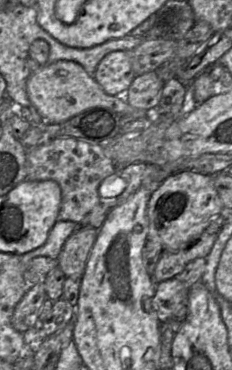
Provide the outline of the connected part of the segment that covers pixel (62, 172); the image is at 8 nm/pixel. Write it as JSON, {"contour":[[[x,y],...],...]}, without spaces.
{"contour":[[[74,137],[53,138],[27,149],[27,179],[34,181],[53,180],[61,188],[61,206],[58,220],[81,223],[100,203],[100,188],[117,169],[100,144],[88,143]]]}

